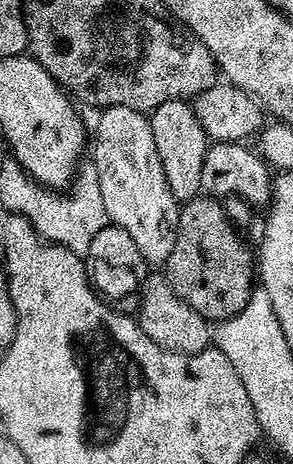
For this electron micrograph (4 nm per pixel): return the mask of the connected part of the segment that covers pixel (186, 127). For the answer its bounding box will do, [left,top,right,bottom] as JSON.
[149,99,208,203]

